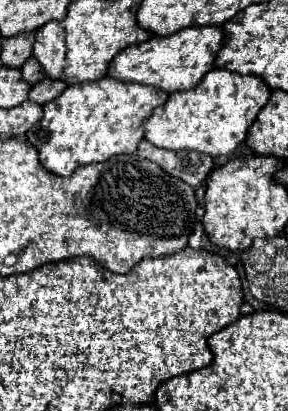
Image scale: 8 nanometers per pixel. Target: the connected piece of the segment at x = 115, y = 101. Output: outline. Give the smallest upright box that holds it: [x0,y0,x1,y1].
[27,78,167,176]

